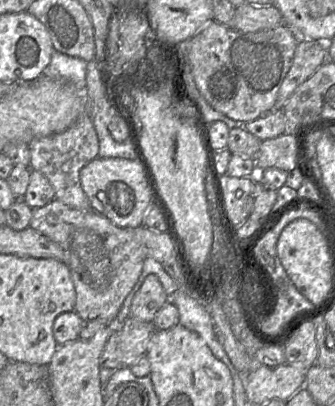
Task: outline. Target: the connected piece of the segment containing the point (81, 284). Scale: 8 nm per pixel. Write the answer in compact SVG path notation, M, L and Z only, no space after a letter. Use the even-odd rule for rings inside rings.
M54 199L45 206L32 209L30 228L59 244L64 251L64 262L71 273L76 292L74 311L83 320L114 322L121 306L137 283L146 259L146 249L136 236L135 228L121 228L94 211L80 211Z

